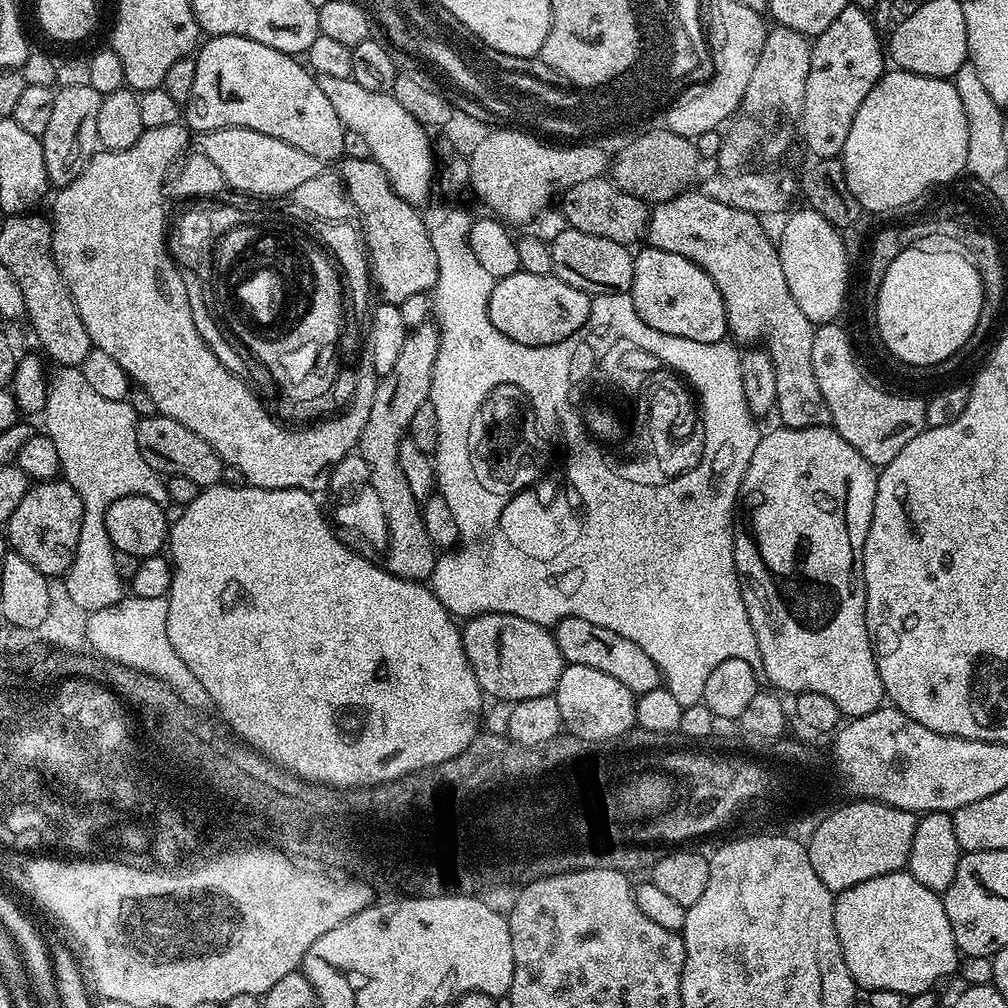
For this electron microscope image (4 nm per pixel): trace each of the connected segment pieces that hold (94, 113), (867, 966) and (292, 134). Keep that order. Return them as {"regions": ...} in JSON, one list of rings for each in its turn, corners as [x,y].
{"regions":[[[[87,82],[57,87],[55,93],[54,111],[46,126],[46,134],[40,137],[40,145],[42,158],[46,158],[48,183],[53,189],[59,190],[74,182],[74,178],[86,170],[90,158],[98,151],[98,110],[102,106],[102,96]]],[[[893,870],[835,893],[834,930],[852,981],[864,990],[898,990],[898,994],[906,997],[917,996],[933,991],[935,984],[950,975],[956,963],[962,960],[954,942],[954,930],[950,930],[950,918],[946,918],[943,899],[922,886],[907,870]]],[[[213,36],[205,39],[199,45],[198,51],[194,56],[196,69],[194,70],[194,90],[186,105],[186,123],[193,133],[203,134],[213,132],[219,128],[249,128],[258,130],[258,134],[270,134],[290,146],[298,146],[298,150],[306,150],[306,154],[314,154],[314,158],[325,162],[339,161],[344,156],[344,124],[339,120],[338,114],[330,104],[329,99],[323,94],[318,86],[315,75],[299,59],[287,56],[284,52],[274,50],[270,46],[262,46],[262,42],[254,42],[245,36]]]]}

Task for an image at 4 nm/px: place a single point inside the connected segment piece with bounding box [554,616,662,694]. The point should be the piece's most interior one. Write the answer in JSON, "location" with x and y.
{"location":[580,642]}

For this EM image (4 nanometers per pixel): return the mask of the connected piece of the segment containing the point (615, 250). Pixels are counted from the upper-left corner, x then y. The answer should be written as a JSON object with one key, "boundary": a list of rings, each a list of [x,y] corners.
{"boundary":[[[561,227],[556,237],[551,237],[552,257],[554,258],[553,273],[562,281],[578,290],[592,296],[605,296],[615,292],[631,293],[632,279],[634,278],[634,252],[629,245],[610,242],[610,238],[598,238],[594,234],[582,234],[582,230]]]}

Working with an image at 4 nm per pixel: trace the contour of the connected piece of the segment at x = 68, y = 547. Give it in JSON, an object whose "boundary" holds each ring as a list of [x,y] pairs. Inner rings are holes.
{"boundary":[[[57,478],[33,483],[7,520],[7,547],[22,554],[26,562],[38,566],[44,576],[63,577],[74,562],[78,538],[82,534],[83,513],[82,498],[78,498],[74,486],[70,486],[67,480]]]}

